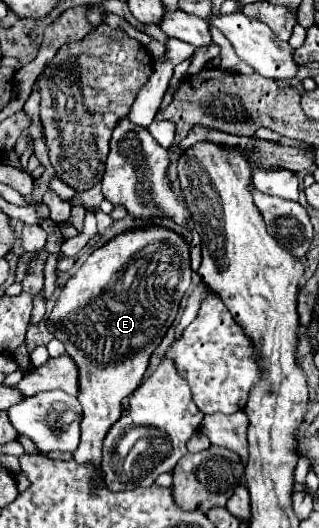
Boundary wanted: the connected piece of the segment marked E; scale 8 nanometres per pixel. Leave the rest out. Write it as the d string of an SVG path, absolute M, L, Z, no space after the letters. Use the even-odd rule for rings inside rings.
M159 227L127 231L87 257L63 285L45 321L47 329L63 341L67 355L79 367L81 391L77 399L83 407L83 421L81 443L73 459L95 467L93 485L97 489L105 485L101 469L103 439L121 417L121 401L141 385L151 353L175 321L181 297L191 285L191 273L189 245L181 235ZM127 269L135 269L137 277L131 277L131 285L125 285L125 291L117 291L125 281ZM107 287L115 291L105 291Z

